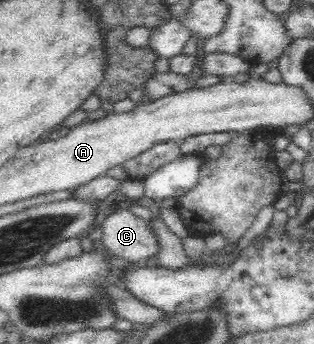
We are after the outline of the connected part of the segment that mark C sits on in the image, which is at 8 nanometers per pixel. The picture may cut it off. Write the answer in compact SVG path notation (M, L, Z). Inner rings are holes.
M117 210L101 223L103 235L98 245L126 262L151 259L158 252L158 241L152 227L130 210Z

